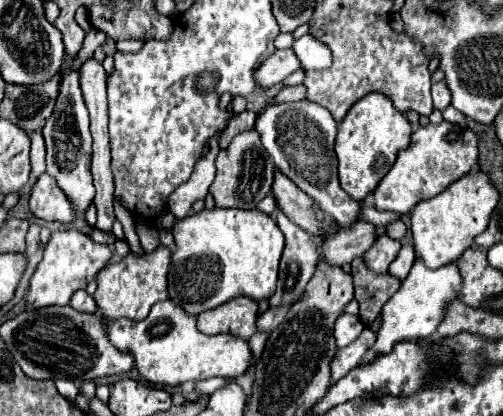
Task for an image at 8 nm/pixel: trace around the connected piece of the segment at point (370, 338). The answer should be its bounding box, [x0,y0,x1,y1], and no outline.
[332,328,376,384]

